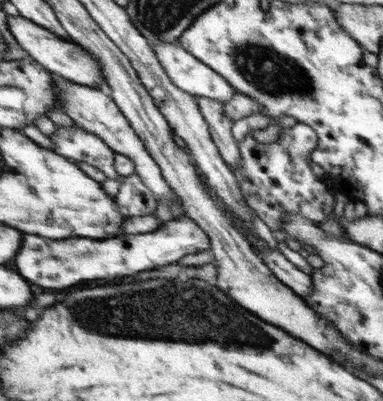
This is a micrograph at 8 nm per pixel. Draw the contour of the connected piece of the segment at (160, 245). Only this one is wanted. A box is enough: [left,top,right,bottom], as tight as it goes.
[18,216,213,289]

